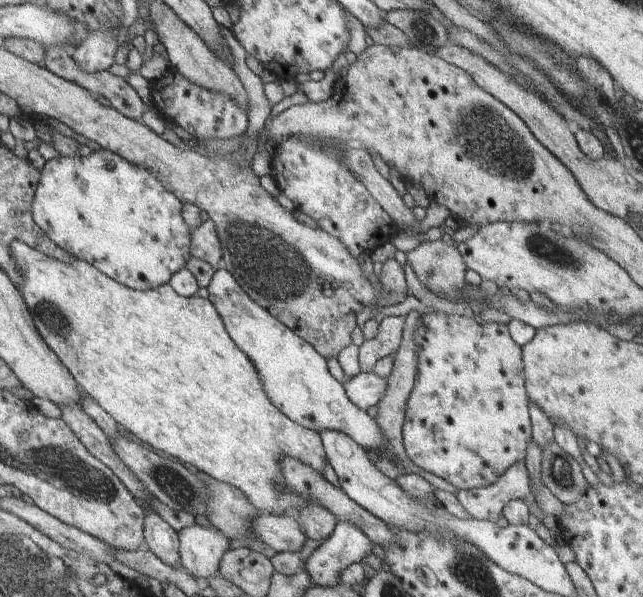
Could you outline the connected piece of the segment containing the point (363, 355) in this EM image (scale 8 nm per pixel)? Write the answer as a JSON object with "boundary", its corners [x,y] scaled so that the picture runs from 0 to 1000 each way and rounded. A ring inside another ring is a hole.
{"boundary":[[[600,529],[589,543],[588,561],[582,568],[569,568],[558,581],[558,616],[563,625],[580,625],[586,608],[600,596],[614,593],[628,563],[630,531]]]}

